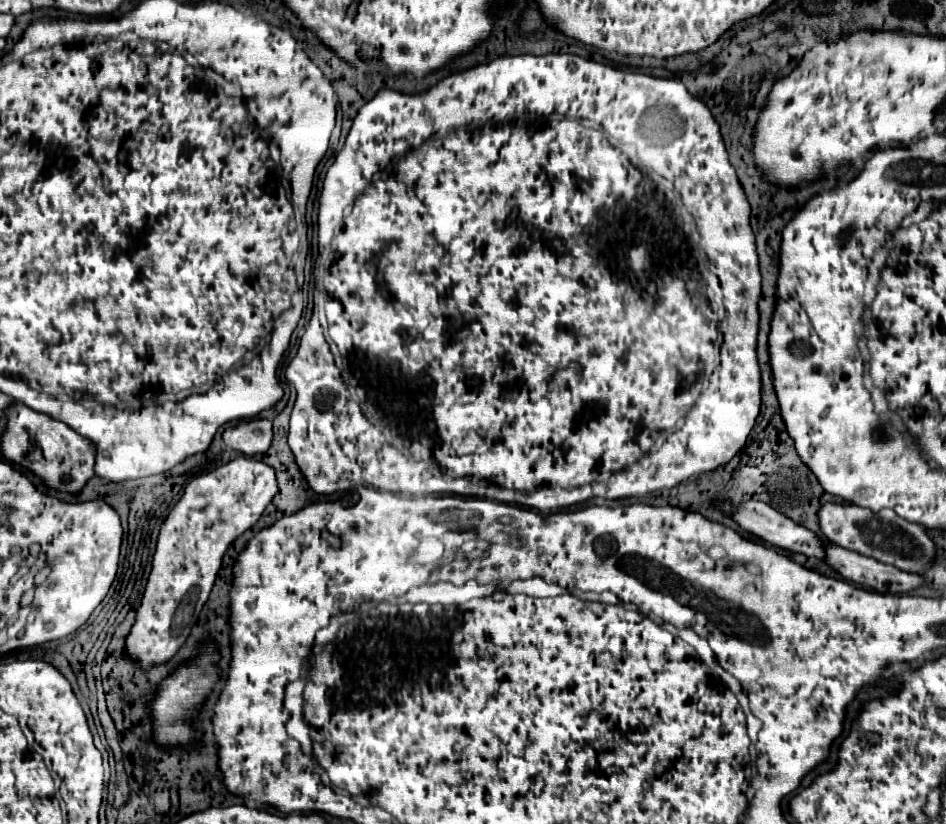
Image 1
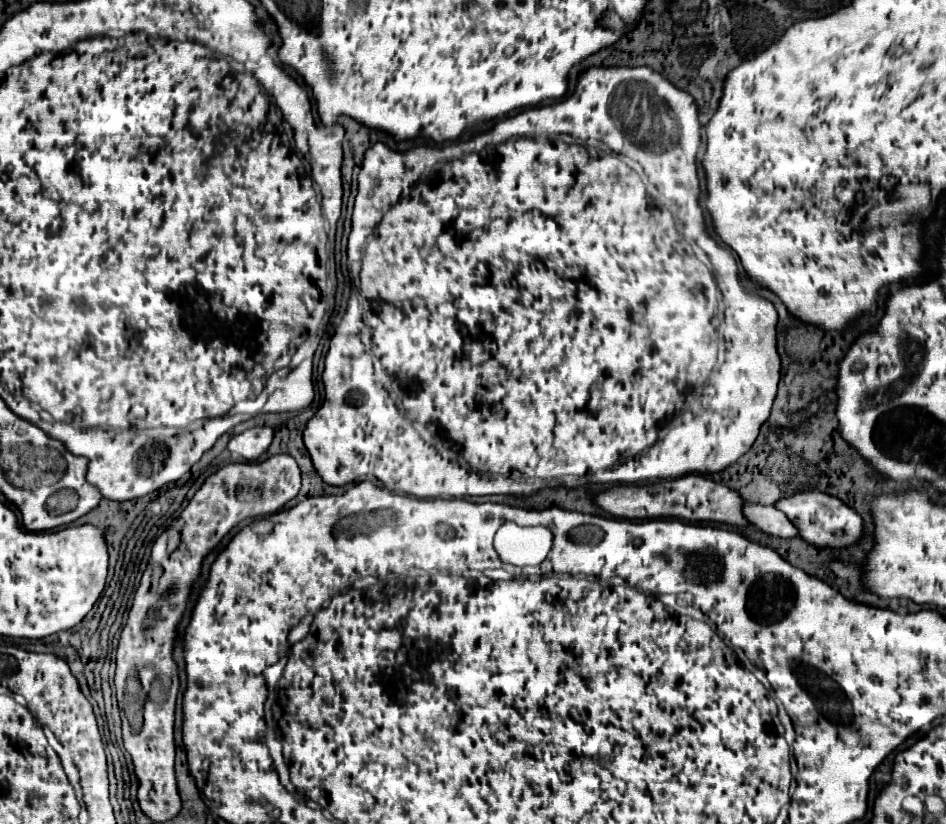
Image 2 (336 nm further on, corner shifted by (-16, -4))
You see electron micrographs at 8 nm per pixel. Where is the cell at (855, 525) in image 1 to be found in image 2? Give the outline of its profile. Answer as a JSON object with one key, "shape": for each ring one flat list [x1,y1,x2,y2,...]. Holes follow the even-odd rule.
{"shape":[[798,492,792,496,780,498,774,504,774,508,784,512,788,516,788,520,792,520,792,524,796,526,800,536,804,540,808,540,808,544,818,546,818,548,850,546,850,544,858,542,858,538,862,536,862,518,852,508,848,508,844,502,840,502,838,498,824,494,824,492]]}

